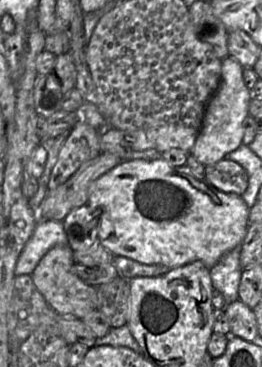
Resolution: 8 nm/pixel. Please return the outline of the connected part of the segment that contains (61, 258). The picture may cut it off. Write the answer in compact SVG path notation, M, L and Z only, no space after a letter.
M57 245L44 255L31 276L38 291L57 313L65 317L82 319L97 309L97 292L95 286L85 283L72 272L74 264L70 246Z

